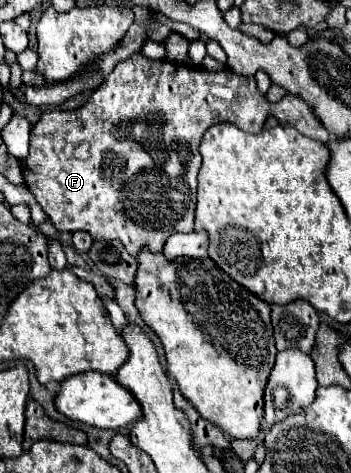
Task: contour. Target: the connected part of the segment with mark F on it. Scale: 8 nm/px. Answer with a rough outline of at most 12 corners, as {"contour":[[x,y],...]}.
{"contour":[[134,54],[20,160],[58,232],[132,256],[194,230],[204,132],[268,116],[254,76]]}

